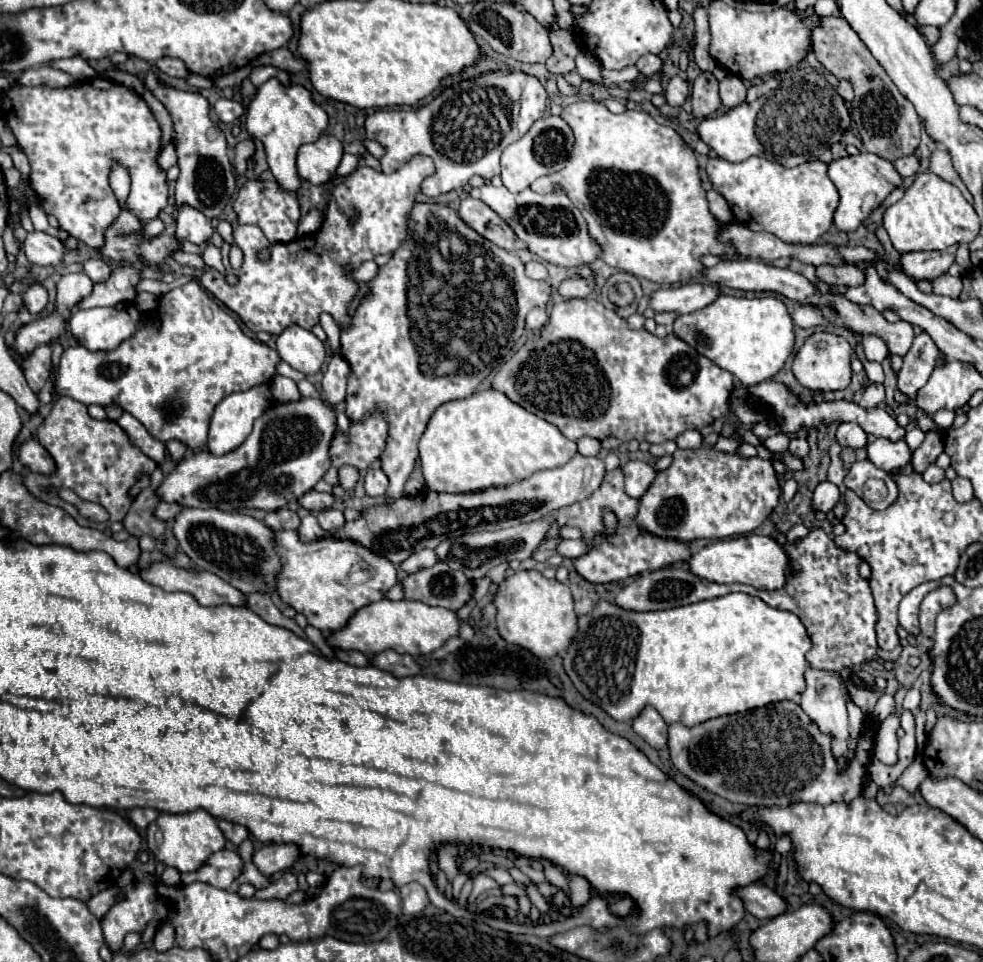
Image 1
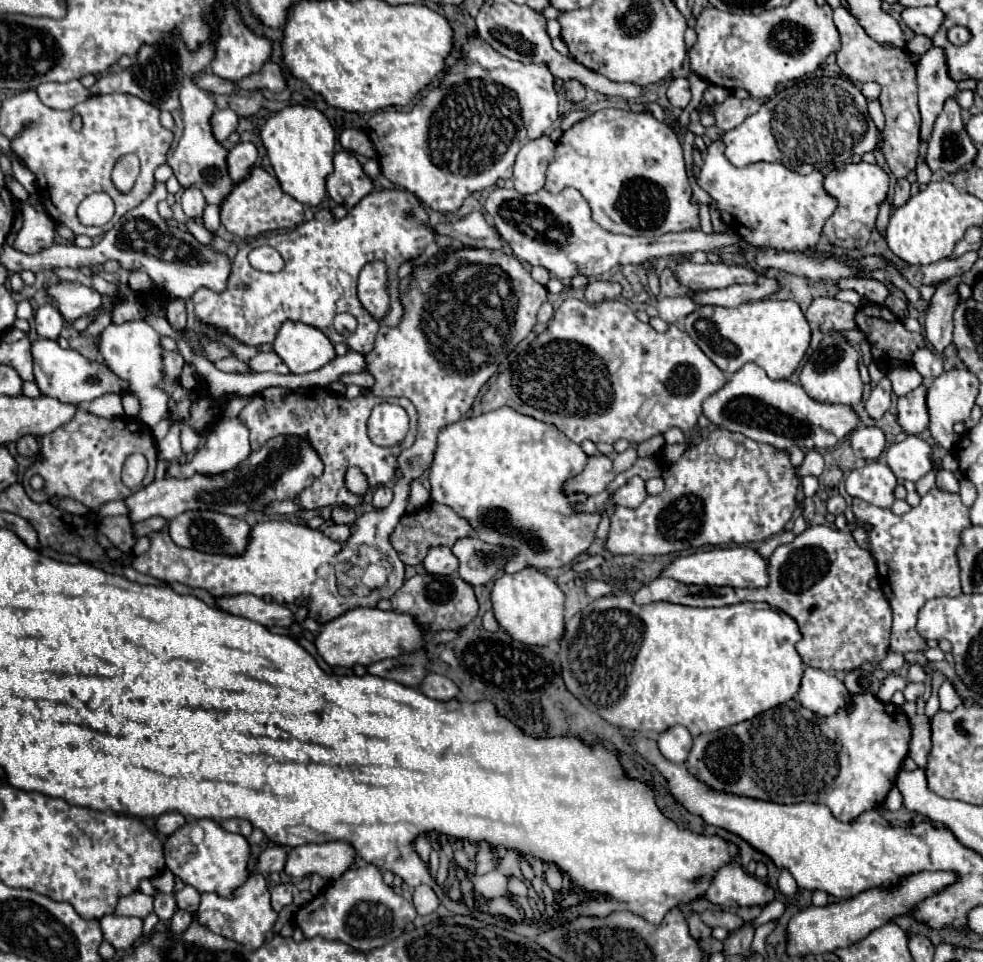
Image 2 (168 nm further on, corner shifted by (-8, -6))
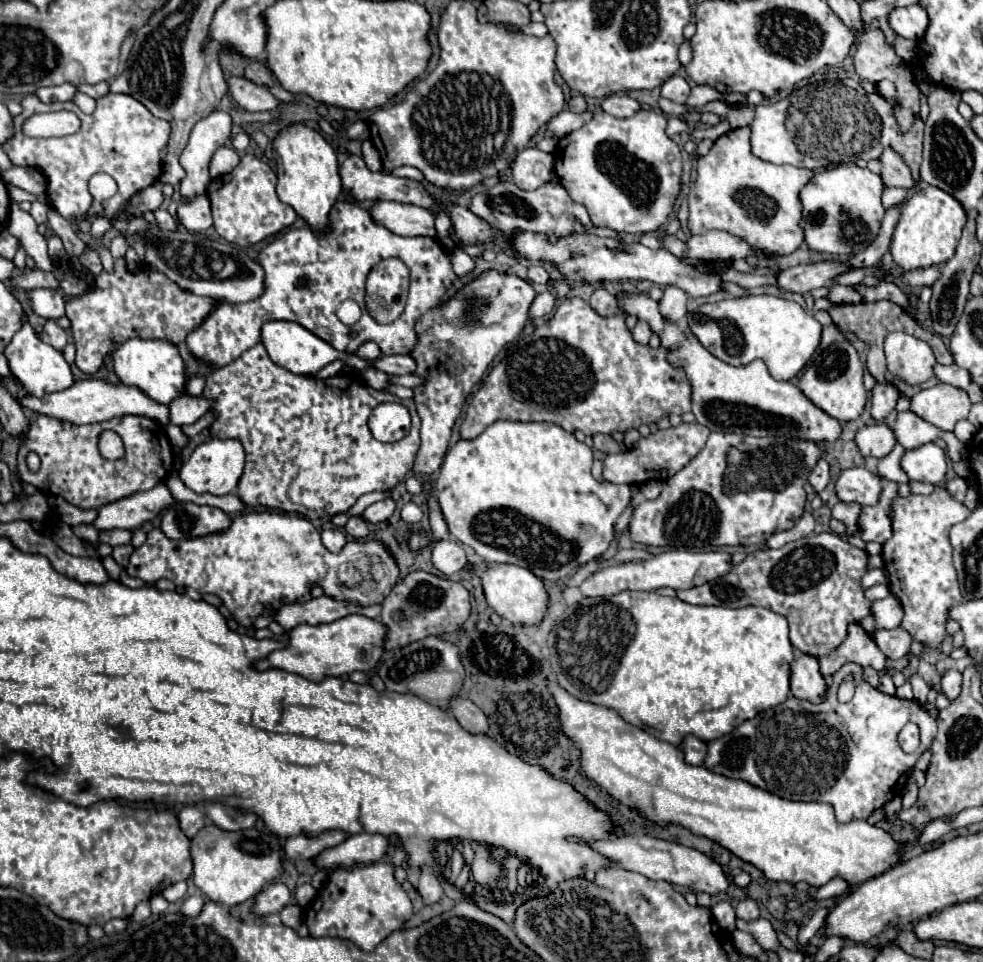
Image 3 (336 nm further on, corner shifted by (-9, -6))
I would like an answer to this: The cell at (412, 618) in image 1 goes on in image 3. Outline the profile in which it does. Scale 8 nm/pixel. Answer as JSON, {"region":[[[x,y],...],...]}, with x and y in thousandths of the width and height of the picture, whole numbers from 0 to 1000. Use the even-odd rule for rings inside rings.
{"region":[[[366,637],[352,639],[344,646],[330,648],[330,650],[301,650],[295,654],[295,668],[291,675],[277,677],[271,685],[260,689],[260,695],[283,693],[295,700],[309,702],[326,710],[334,702],[354,702],[358,698],[378,698],[383,695],[389,679],[391,679],[391,664],[393,652],[387,643],[374,643]]]}

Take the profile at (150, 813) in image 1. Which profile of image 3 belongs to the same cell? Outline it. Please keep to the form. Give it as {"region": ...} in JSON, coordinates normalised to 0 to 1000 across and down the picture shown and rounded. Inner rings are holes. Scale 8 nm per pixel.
{"region":[[[185,839],[181,843],[181,856],[183,856],[183,862],[191,870],[197,870],[201,866],[201,862],[208,858],[208,851],[205,851],[201,839]]]}

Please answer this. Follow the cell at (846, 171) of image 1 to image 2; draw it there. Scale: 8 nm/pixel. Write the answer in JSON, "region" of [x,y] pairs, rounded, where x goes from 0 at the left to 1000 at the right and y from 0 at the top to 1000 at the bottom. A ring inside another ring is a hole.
{"region":[[[864,169],[856,176],[849,176],[839,182],[837,196],[851,207],[849,221],[837,234],[837,246],[843,248],[845,255],[858,259],[878,259],[890,238],[890,228],[894,221],[894,213],[902,205],[904,199],[904,182],[894,172],[884,169]]]}

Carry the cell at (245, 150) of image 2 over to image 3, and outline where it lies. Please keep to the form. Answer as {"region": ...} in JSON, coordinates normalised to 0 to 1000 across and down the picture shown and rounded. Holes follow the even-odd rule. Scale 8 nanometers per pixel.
{"region":[[[224,153],[218,159],[216,167],[214,167],[214,182],[216,182],[216,186],[220,186],[224,182],[230,182],[242,169],[244,169],[244,161],[242,161],[240,155],[236,155],[236,153]]]}

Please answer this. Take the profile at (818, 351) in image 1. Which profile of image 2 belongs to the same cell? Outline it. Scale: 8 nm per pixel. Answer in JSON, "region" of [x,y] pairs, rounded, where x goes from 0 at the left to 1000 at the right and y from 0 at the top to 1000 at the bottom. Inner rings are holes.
{"region":[[[843,348],[843,350],[839,350],[835,354],[835,359],[831,361],[831,365],[819,377],[819,381],[817,381],[815,390],[813,390],[815,402],[829,417],[835,417],[835,419],[854,419],[854,421],[870,423],[872,419],[876,419],[876,413],[878,413],[878,396],[874,392],[872,373],[874,373],[872,365],[858,350]]]}

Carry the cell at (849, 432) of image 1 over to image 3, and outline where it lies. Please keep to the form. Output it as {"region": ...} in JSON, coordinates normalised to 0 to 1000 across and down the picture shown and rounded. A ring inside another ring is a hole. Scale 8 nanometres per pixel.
{"region":[[[891,440],[877,444],[871,450],[871,463],[879,475],[901,475],[911,460],[907,446],[901,440]]]}

